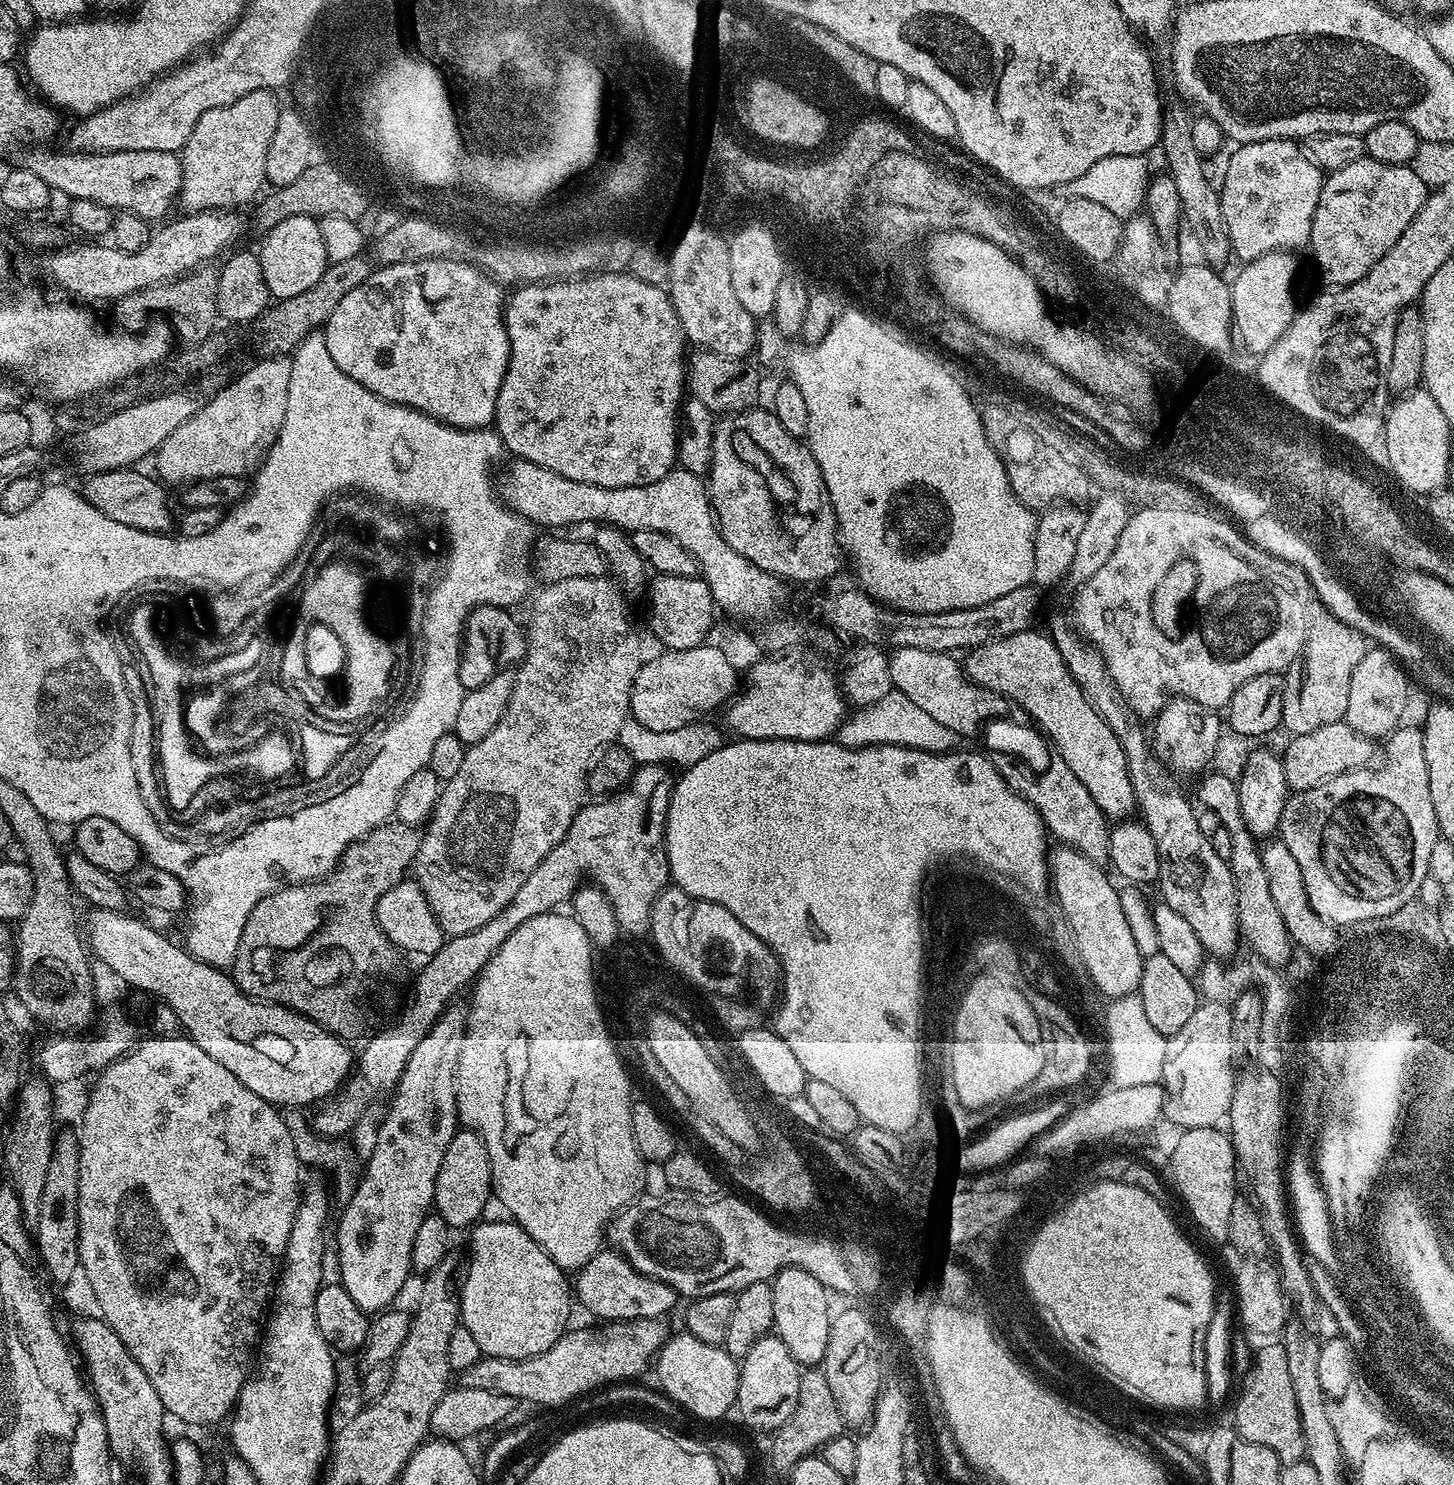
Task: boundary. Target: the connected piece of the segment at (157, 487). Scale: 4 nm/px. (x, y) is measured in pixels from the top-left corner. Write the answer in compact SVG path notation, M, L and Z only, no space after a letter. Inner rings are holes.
M139 467L119 468L118 470L106 470L105 472L93 472L82 487L82 495L90 506L102 510L106 518L114 518L114 522L122 522L122 526L130 526L134 530L143 532L158 532L168 534L174 528L174 516L164 501L165 485L159 479L147 476L139 472Z

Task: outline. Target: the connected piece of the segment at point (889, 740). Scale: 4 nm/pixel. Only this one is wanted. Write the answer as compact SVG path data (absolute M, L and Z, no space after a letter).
M895 690L888 692L884 698L878 698L869 708L856 708L853 716L845 719L844 723L836 729L835 739L842 745L851 748L865 748L875 744L893 744L918 748L923 752L928 748L945 748L947 752L953 751L954 742L958 737L954 730L942 726L942 722L934 722L926 710L918 710L906 694Z

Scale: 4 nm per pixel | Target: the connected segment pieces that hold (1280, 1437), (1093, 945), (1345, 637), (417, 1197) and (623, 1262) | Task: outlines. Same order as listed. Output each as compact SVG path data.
M1283 1343L1268 1344L1257 1350L1252 1369L1244 1380L1244 1389L1236 1400L1232 1420L1239 1436L1246 1438L1246 1442L1258 1442L1258 1446L1274 1450L1281 1465L1297 1464L1305 1459L1302 1418L1299 1416L1293 1383L1290 1382L1289 1363Z
M1065 846L1055 848L1050 854L1051 885L1058 891L1064 904L1067 904L1068 915L1077 928L1077 935L1080 935L1081 952L1084 952L1097 984L1105 992L1126 992L1137 978L1142 978L1144 955L1130 934L1126 914L1122 914L1117 885L1108 881L1101 865L1095 864L1078 849Z
M1317 598L1309 599L1304 617L1306 630L1300 657L1283 673L1282 724L1285 729L1289 728L1292 736L1310 734L1318 730L1318 726L1330 726L1343 721L1346 714L1346 701L1350 699L1350 678L1354 678L1354 669L1357 668L1358 662L1362 662L1364 653L1370 647L1369 641L1363 635L1340 622Z
M456 1007L445 1008L426 1038L414 1046L414 1054L410 1054L410 1062L406 1062L406 1070L402 1070L402 1078L396 1083L396 1091L390 1097L392 1105L376 1132L364 1177L359 1177L352 1196L343 1205L344 1213L336 1228L336 1264L340 1267L338 1283L344 1287L346 1294L350 1294L350 1298L354 1298L360 1309L369 1314L385 1311L395 1301L392 1299L403 1290L408 1275L413 1275L414 1238L418 1235L418 1226L422 1226L425 1216L433 1207L434 1186L442 1166L442 1154L446 1154L446 1146L450 1146L458 1131L456 1067L458 1054L462 1054L466 1012L463 1007Z
M601 1250L586 1262L586 1266L580 1268L574 1276L574 1300L580 1304L592 1316L597 1316L600 1322L623 1322L626 1320L658 1320L667 1317L667 1312L678 1303L676 1291L666 1282L658 1282L630 1266L630 1262L622 1253L615 1250Z

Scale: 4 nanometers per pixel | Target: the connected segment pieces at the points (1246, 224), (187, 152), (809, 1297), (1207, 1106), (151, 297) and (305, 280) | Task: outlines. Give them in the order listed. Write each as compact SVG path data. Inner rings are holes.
M1295 139L1263 140L1233 147L1232 157L1224 168L1224 185L1219 185L1220 209L1226 234L1232 243L1232 256L1240 262L1258 260L1272 253L1305 247L1312 229L1312 215L1318 206L1325 173L1302 151Z
M267 88L254 90L250 94L242 94L242 98L226 106L206 110L206 114L198 118L198 126L190 130L190 138L179 153L182 166L182 186L178 200L181 205L185 204L188 212L240 210L243 204L250 203L251 205L261 195L260 187L265 187L266 184L264 179L266 150L270 150L270 138L274 135L274 126L278 126L278 118L282 111L282 105L276 96L279 95Z
M783 1268L772 1277L772 1305L774 1318L772 1327L775 1335L782 1342L786 1342L786 1350L801 1366L816 1366L823 1361L826 1354L826 1338L830 1336L830 1322L832 1316L828 1312L829 1289L801 1268Z
M1219 1000L1203 1001L1186 1026L1167 1037L1166 1058L1162 1058L1159 1079L1164 1090L1165 1121L1177 1124L1180 1130L1215 1128L1227 1121L1237 1079L1232 1072L1234 1046L1232 1009Z
M201 266L195 272L186 276L179 276L167 284L155 284L149 288L138 290L134 294L126 294L122 299L115 301L116 320L121 329L126 332L138 332L145 327L151 312L164 312L172 308L176 316L181 316L180 336L187 342L204 337L207 327L215 328L218 324L218 278L219 271L212 266Z
M295 216L278 222L266 233L258 247L262 278L266 278L266 286L277 301L293 298L314 286L328 268L326 246L322 242L320 221L315 216Z

